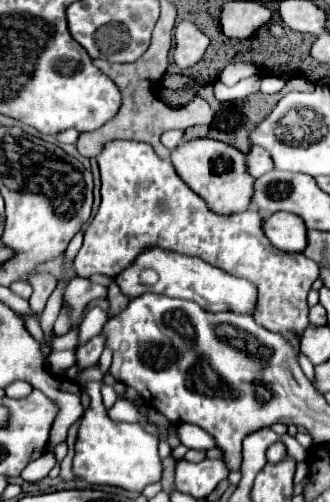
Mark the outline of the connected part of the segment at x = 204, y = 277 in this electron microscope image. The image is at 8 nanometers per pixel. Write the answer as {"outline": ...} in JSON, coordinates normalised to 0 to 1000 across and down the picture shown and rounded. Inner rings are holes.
{"outline":[[[445,496],[433,500],[397,532],[367,540],[348,552],[361,576],[385,592],[421,592],[433,584],[488,584],[506,592],[536,592],[536,596],[567,596],[603,604],[621,620],[633,624],[676,624],[676,620],[706,620],[730,627],[767,627],[779,612],[779,572],[761,560],[706,552],[597,512],[567,512],[548,504],[518,504],[518,500],[488,500],[488,496]],[[439,532],[464,532],[482,544],[482,560],[470,568],[433,568],[421,560],[421,540]]]}

